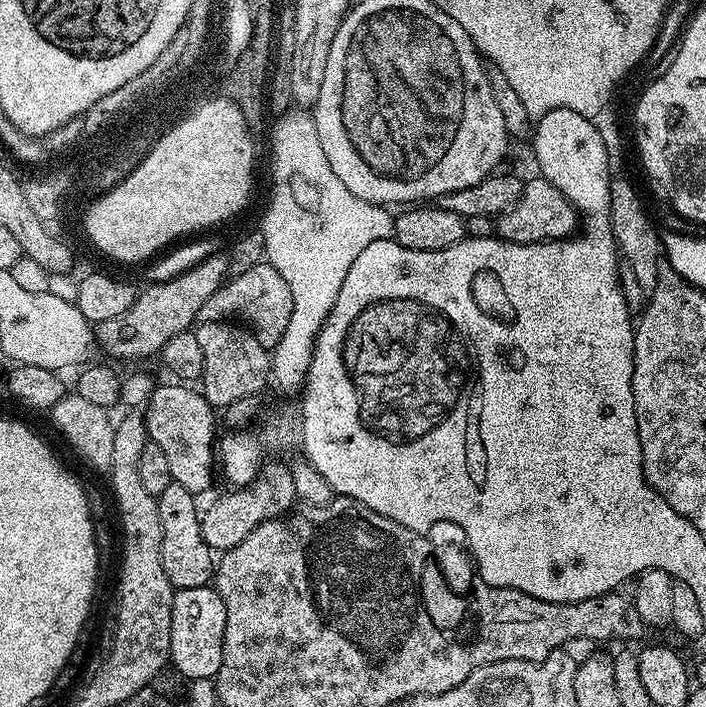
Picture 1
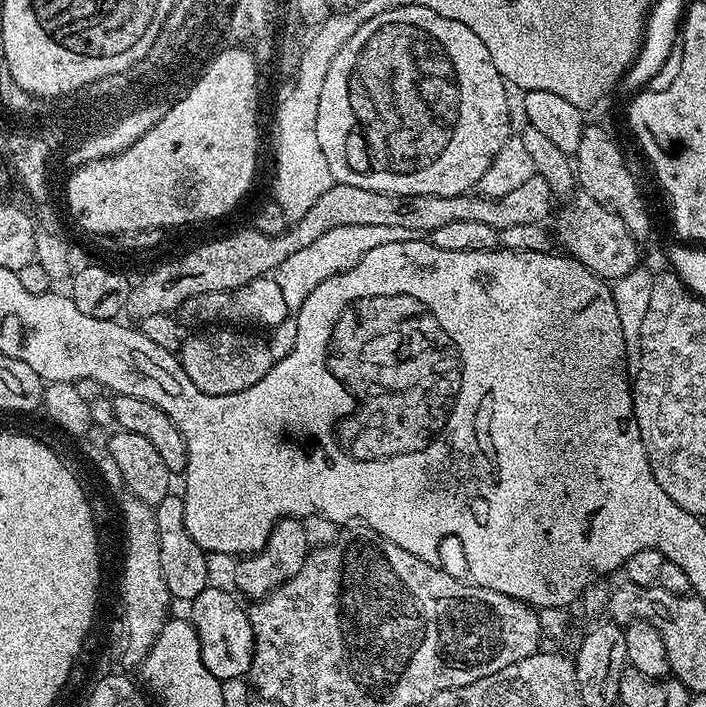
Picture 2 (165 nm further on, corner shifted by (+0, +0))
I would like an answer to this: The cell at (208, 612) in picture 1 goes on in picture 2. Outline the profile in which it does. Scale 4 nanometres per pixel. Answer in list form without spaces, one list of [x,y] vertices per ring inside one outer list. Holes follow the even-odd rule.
[[[209,586],[190,602],[190,619],[198,634],[202,662],[206,664],[206,670],[210,670],[210,674],[219,680],[247,677],[252,665],[252,627],[245,605],[240,605],[241,601],[233,596],[224,588]]]

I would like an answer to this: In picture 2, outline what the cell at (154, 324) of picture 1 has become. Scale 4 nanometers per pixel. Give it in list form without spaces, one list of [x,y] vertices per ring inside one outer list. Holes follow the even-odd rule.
[[[531,176],[522,186],[518,186],[505,196],[482,196],[465,194],[463,196],[434,196],[432,194],[414,194],[413,196],[395,196],[389,192],[378,190],[362,190],[362,186],[346,186],[332,183],[330,190],[322,194],[319,204],[315,204],[308,219],[291,235],[280,240],[267,240],[264,236],[245,233],[230,240],[210,238],[205,244],[189,250],[185,256],[177,260],[168,258],[164,265],[157,265],[153,276],[132,285],[130,298],[126,298],[124,312],[132,315],[133,321],[139,322],[154,314],[175,313],[186,302],[186,298],[194,298],[198,294],[206,294],[214,290],[234,290],[238,286],[246,286],[246,282],[256,280],[260,276],[275,273],[277,268],[290,258],[289,252],[304,247],[316,236],[325,239],[335,228],[361,228],[362,226],[402,226],[405,230],[414,230],[417,234],[430,234],[438,230],[438,226],[446,226],[449,222],[486,222],[486,226],[494,229],[508,226],[545,223],[554,212],[554,197],[550,190],[550,182],[541,176]]]

